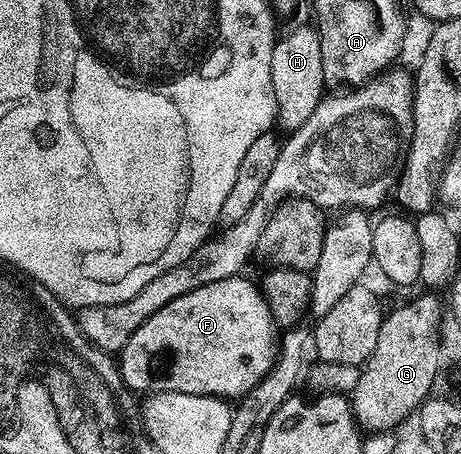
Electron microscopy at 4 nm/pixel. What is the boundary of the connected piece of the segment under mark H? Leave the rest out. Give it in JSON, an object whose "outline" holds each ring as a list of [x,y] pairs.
{"outline":[[[314,25],[301,26],[292,34],[287,34],[276,41],[271,50],[271,94],[275,97],[275,117],[278,125],[284,126],[287,132],[301,128],[309,116],[313,116],[313,108],[324,97],[325,83],[321,72],[321,44],[319,43],[319,31]]]}

